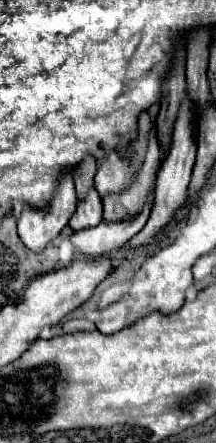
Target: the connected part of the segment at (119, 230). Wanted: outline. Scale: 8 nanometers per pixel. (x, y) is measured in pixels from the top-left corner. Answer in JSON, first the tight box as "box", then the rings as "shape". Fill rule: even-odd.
{"box":[71,192,153,258],"shape":[[[153,192],[147,198],[147,204],[143,206],[141,214],[137,214],[131,220],[125,222],[101,222],[95,228],[87,228],[83,232],[75,232],[71,236],[71,244],[77,252],[97,258],[97,256],[105,256],[113,250],[119,250],[121,246],[125,246],[147,222],[147,216],[151,212],[151,204],[153,204]]]}

